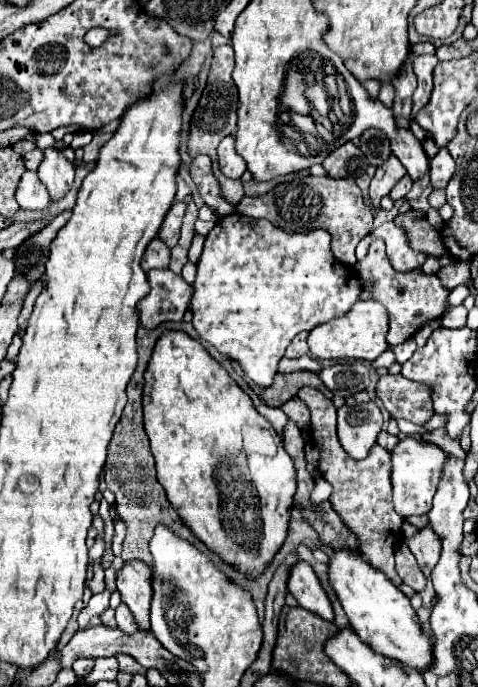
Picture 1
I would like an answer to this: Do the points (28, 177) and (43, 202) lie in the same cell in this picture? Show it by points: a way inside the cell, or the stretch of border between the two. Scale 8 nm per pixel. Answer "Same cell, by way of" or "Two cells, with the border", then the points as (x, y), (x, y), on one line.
Same cell, by way of (34, 201)

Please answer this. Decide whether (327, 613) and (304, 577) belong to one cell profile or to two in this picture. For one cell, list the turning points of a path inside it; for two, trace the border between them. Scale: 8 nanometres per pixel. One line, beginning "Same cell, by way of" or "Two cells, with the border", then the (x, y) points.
Same cell, by way of (320, 594)

